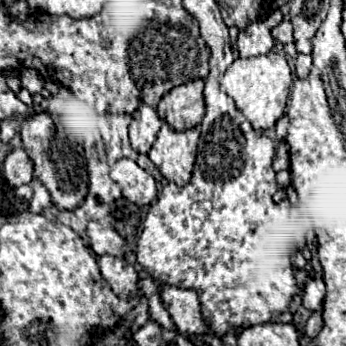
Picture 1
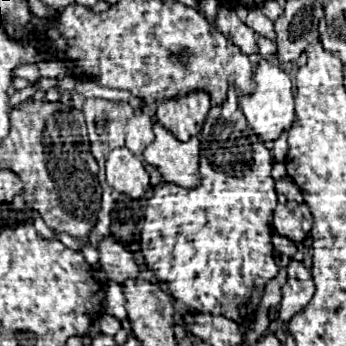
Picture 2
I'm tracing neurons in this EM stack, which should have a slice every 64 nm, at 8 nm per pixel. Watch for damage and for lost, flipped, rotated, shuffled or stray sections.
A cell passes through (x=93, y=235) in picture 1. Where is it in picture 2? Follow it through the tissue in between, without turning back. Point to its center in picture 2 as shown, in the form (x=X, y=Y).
(x=119, y=264)

